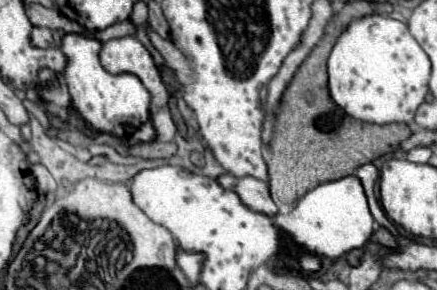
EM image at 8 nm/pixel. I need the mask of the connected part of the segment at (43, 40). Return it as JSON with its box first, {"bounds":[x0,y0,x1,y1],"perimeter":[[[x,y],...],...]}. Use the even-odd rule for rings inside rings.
{"bounds":[31,28,53,48],"perimeter":[[[33,28],[31,30],[31,44],[37,48],[49,48],[53,44],[53,36],[49,28]]]}

